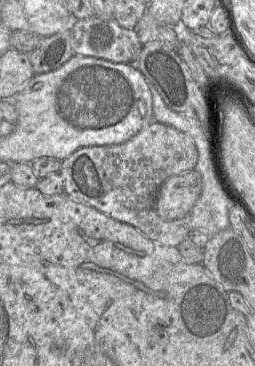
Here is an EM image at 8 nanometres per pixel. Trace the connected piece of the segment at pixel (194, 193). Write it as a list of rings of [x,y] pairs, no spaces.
[[[194,169],[169,177],[157,193],[157,214],[164,220],[187,216],[199,198],[201,190],[201,176]]]

